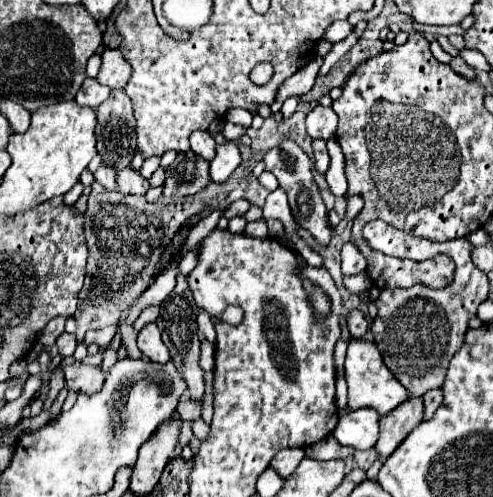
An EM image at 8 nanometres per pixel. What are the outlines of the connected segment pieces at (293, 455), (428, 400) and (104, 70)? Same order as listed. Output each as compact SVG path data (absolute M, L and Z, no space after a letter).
M286 448L286 450L280 450L272 458L270 468L274 468L280 478L288 478L294 472L294 468L298 468L302 458L304 458L304 450L302 448Z
M440 388L430 390L422 396L422 400L424 400L424 420L430 420L442 402L442 390Z
M104 50L102 66L100 66L96 80L100 84L108 86L110 90L118 90L118 88L126 86L128 78L130 78L130 66L122 58L122 54L118 50Z

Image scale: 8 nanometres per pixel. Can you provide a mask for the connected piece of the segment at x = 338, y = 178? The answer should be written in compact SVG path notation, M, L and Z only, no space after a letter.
M328 140L328 150L330 150L330 168L326 172L326 180L330 186L330 192L336 198L346 198L346 190L348 190L348 182L344 176L344 154L342 148L338 146L336 140Z

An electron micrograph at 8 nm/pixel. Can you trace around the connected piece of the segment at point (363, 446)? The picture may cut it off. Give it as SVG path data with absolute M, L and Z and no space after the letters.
M374 408L354 410L338 420L334 438L340 446L352 446L356 450L368 450L378 440L378 412Z

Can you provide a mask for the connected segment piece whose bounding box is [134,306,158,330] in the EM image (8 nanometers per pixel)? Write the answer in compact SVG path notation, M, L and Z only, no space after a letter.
M148 306L148 308L138 316L138 320L136 320L134 328L136 328L136 330L142 330L146 324L154 322L156 318L158 318L158 306Z

